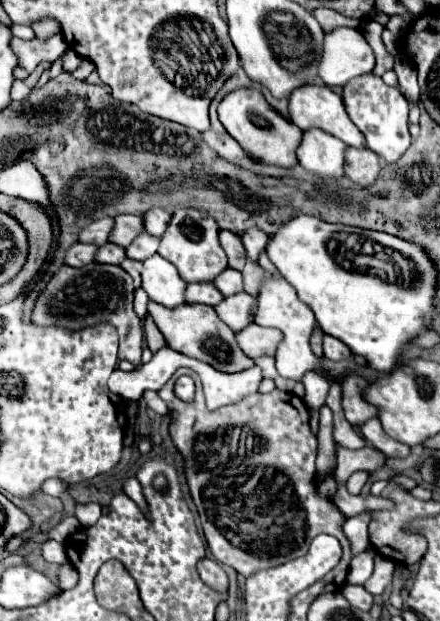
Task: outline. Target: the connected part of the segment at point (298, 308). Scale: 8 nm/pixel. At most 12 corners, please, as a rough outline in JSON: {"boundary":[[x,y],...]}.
{"boundary":[[283,278],[261,286],[255,322],[283,332],[277,372],[321,372],[309,338],[317,320]]}

